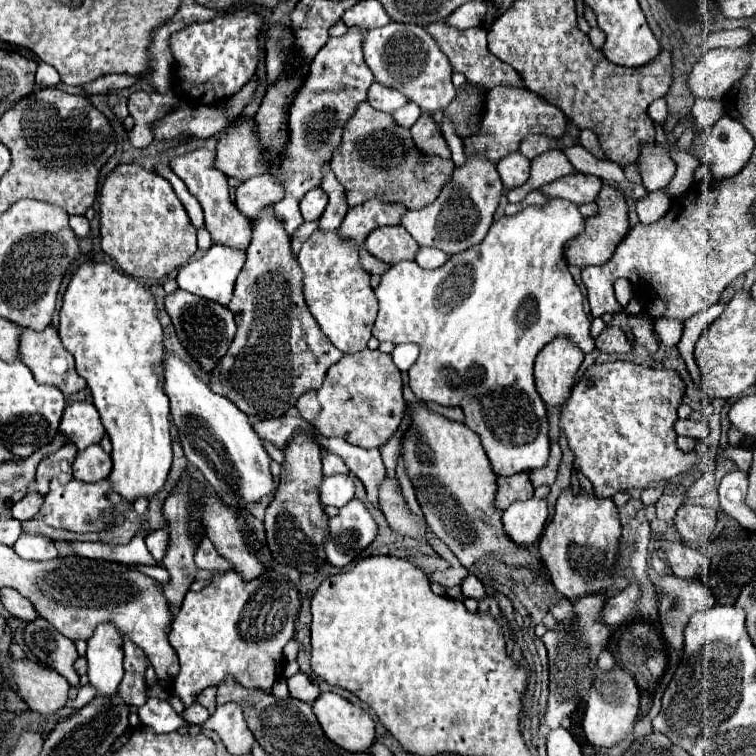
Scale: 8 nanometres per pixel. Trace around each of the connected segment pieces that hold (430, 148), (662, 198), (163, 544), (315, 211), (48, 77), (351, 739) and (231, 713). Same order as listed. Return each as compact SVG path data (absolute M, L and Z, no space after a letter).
M421 115L417 123L411 127L411 137L415 141L415 147L425 155L425 157L441 157L449 159L451 151L449 145L445 143L439 127L435 121L427 115Z
M653 193L649 199L645 197L643 201L637 203L637 215L641 223L655 223L659 221L667 211L669 211L671 199L667 199L665 193Z
M159 529L159 531L153 531L145 537L145 543L147 543L147 549L155 553L157 559L163 559L165 557L165 551L169 547L169 531L167 529Z
M319 187L311 189L311 191L301 199L301 203L299 203L303 219L305 219L305 221L317 221L317 219L321 217L321 213L323 213L327 201L329 201L329 199L327 199L327 195L325 195L323 189L319 189Z
M39 61L39 67L37 67L37 87L49 87L49 85L57 85L57 83L59 83L59 73L51 65Z
M321 693L313 703L325 735L345 751L369 751L375 743L375 723L359 705L337 693Z
M225 703L215 709L215 713L205 721L205 729L213 729L225 743L231 755L243 755L251 751L255 743L253 733L247 729L243 705Z

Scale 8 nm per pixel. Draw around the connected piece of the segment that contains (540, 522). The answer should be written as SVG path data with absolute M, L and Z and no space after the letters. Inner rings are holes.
M543 499L517 501L503 511L503 529L517 545L533 545L547 521L547 503Z

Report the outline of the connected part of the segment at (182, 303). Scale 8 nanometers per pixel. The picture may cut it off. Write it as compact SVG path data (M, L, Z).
M175 289L173 293L169 293L165 297L165 309L167 309L169 317L173 319L177 337L183 343L183 347L189 351L189 355L195 355L193 359L199 361L205 371L211 371L213 365L217 363L217 359L227 353L227 349L235 337L237 327L233 321L233 313L215 301L197 297L183 289Z

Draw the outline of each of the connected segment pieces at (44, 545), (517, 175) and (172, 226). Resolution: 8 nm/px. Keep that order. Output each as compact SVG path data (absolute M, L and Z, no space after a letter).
M21 533L21 537L15 541L15 551L19 557L33 561L47 561L57 557L57 549L51 539L29 533Z
M521 151L509 153L497 163L497 171L501 175L501 181L505 187L513 189L523 185L529 179L529 159L521 155Z
M133 163L115 167L103 183L99 207L101 207L101 247L127 275L141 279L161 279L177 271L177 267L187 263L197 251L195 227L191 225L187 211L173 193L171 185L155 171L141 169Z

